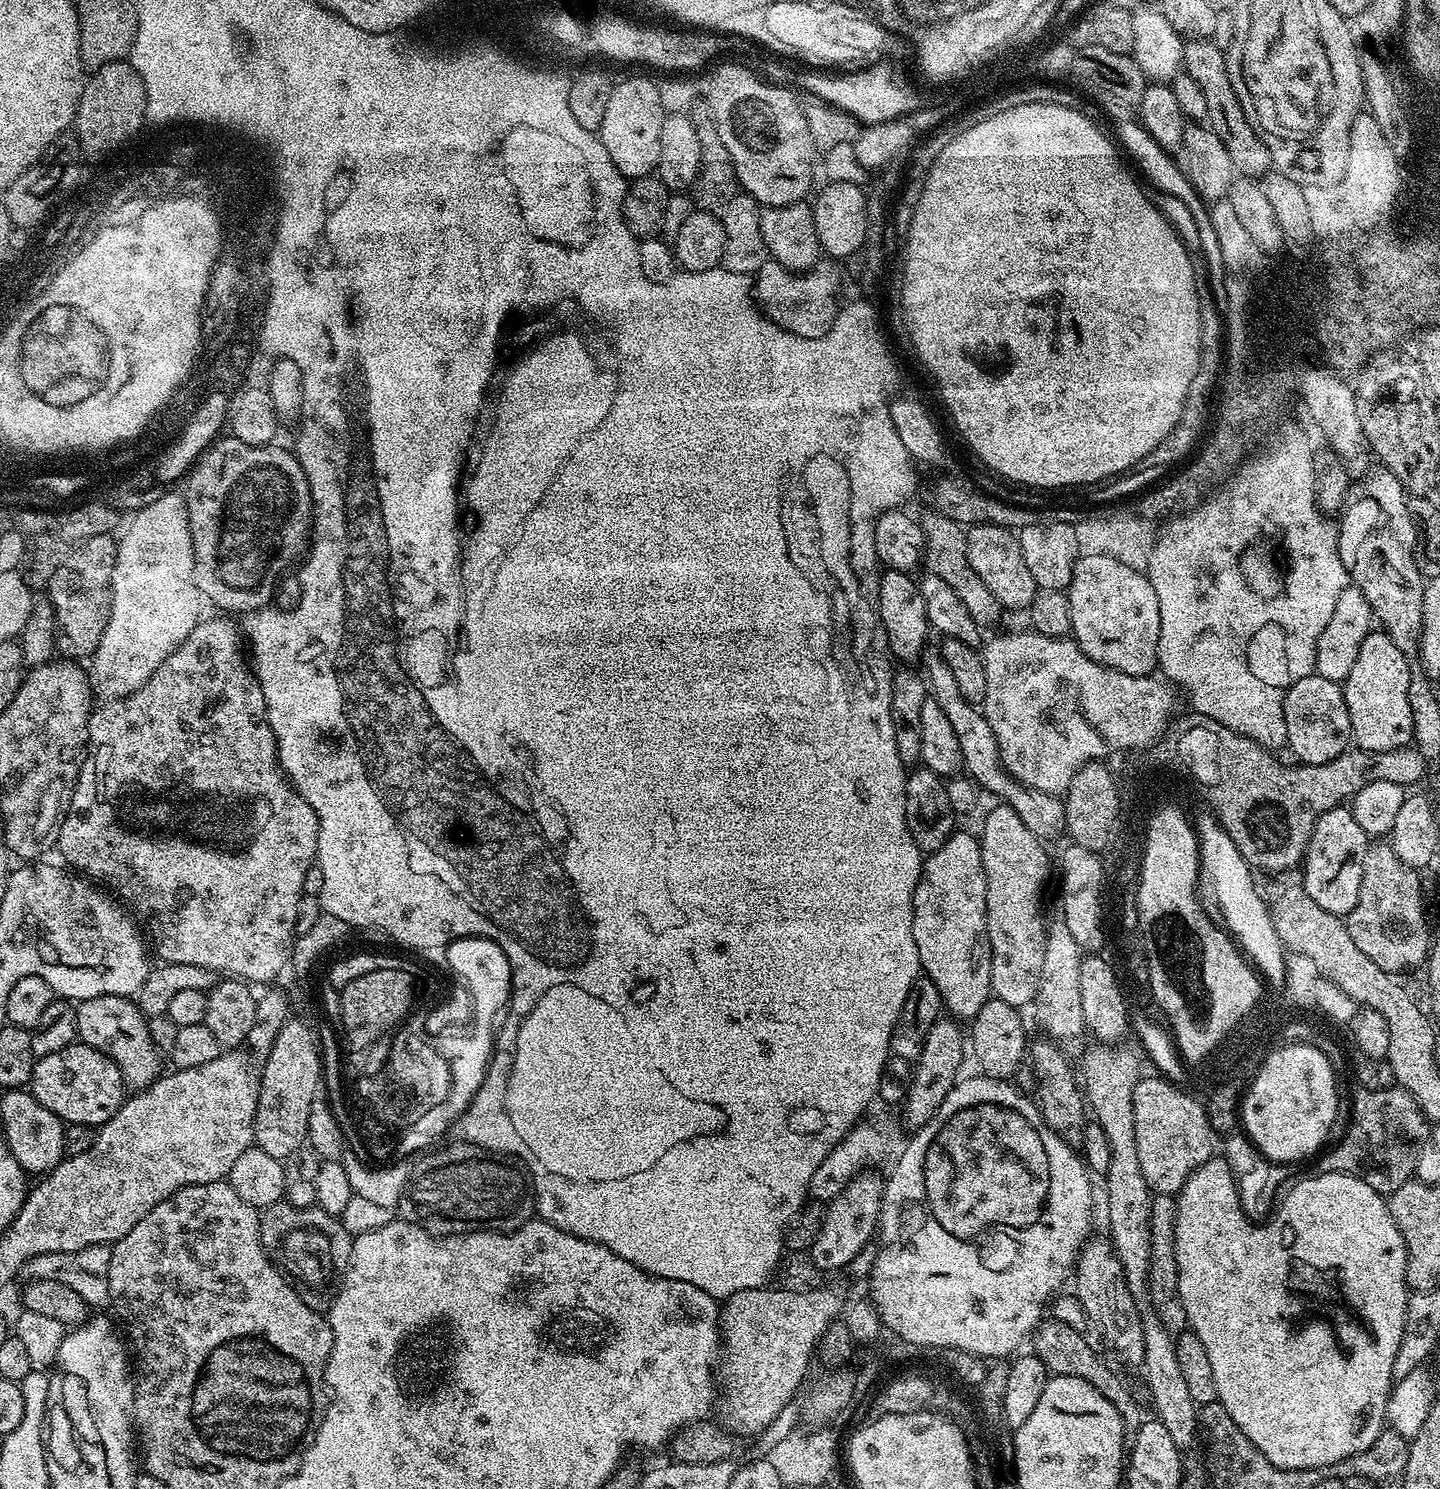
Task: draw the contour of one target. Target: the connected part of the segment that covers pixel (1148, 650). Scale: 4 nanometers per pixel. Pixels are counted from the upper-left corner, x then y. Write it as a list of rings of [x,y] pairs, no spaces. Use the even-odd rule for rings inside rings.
[[[1098,556],[1076,569],[1076,583],[1067,590],[1071,635],[1091,659],[1116,671],[1150,676],[1157,671],[1160,611],[1152,588],[1115,560]]]

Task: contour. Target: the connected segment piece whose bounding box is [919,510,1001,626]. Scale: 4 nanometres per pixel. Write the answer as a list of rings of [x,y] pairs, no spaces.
[[[928,510],[925,516],[919,517],[919,521],[920,528],[924,532],[922,556],[926,564],[928,560],[927,571],[933,576],[942,578],[942,582],[946,582],[946,586],[950,586],[950,590],[954,590],[954,594],[958,594],[962,606],[966,606],[966,611],[972,615],[976,624],[987,626],[987,624],[999,621],[1001,604],[998,602],[998,598],[994,598],[994,594],[990,594],[990,586],[986,586],[986,582],[982,582],[982,578],[978,578],[978,574],[974,574],[974,566],[970,566],[965,529],[937,510]]]

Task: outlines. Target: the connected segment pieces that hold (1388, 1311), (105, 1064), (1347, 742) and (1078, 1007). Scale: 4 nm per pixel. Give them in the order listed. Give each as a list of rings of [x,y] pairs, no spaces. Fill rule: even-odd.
[[[1213,1158],[1207,1160],[1202,1166],[1198,1166],[1198,1170],[1194,1170],[1190,1174],[1190,1178],[1186,1178],[1186,1182],[1181,1186],[1176,1196],[1174,1246],[1176,1247],[1176,1261],[1178,1262],[1178,1294],[1182,1298],[1182,1306],[1186,1310],[1188,1328],[1194,1334],[1198,1334],[1198,1338],[1202,1338],[1202,1346],[1206,1346],[1206,1355],[1210,1357],[1210,1367],[1214,1369],[1214,1382],[1218,1386],[1217,1401],[1222,1406],[1226,1406],[1230,1418],[1234,1418],[1234,1422],[1242,1430],[1242,1434],[1246,1434],[1246,1438],[1250,1438],[1250,1442],[1254,1442],[1254,1446],[1258,1450],[1262,1450],[1262,1454],[1271,1464],[1279,1468],[1289,1468],[1290,1470],[1321,1468],[1322,1466],[1330,1466],[1331,1464],[1342,1462],[1346,1458],[1350,1458],[1354,1454],[1358,1454],[1362,1450],[1369,1448],[1380,1437],[1380,1433],[1385,1431],[1386,1417],[1388,1415],[1388,1396],[1392,1393],[1394,1383],[1392,1378],[1394,1358],[1398,1354],[1398,1346],[1404,1337],[1404,1323],[1406,1322],[1406,1310],[1408,1309],[1408,1298],[1410,1295],[1408,1279],[1406,1278],[1406,1262],[1408,1261],[1406,1242],[1402,1238],[1402,1234],[1390,1214],[1387,1199],[1381,1193],[1375,1192],[1370,1186],[1366,1186],[1366,1182],[1362,1182],[1357,1176],[1348,1176],[1345,1172],[1320,1172],[1315,1175],[1298,1181],[1288,1193],[1285,1191],[1271,1217],[1263,1222],[1253,1222],[1245,1214],[1244,1208],[1240,1204],[1236,1177],[1232,1175],[1232,1166],[1227,1159],[1224,1161],[1219,1160],[1219,1158]]]
[[[81,1042],[65,1044],[62,1048],[54,1048],[45,1051],[45,1053],[45,1056],[43,1053],[37,1059],[32,1071],[30,1091],[36,1097],[37,1102],[46,1106],[46,1110],[50,1110],[59,1120],[63,1120],[65,1125],[87,1124],[89,1126],[99,1126],[105,1124],[120,1109],[121,1104],[126,1099],[126,1091],[124,1092],[126,1077],[111,1057]]]
[[[1315,674],[1294,682],[1284,693],[1284,721],[1286,722],[1287,751],[1292,751],[1297,761],[1302,764],[1321,764],[1338,758],[1338,754],[1347,752],[1353,743],[1350,726],[1350,710],[1346,710],[1344,689],[1337,681],[1322,678]]]
[[[1060,914],[1054,915],[1052,920],[1047,921],[1048,937],[1046,938],[1046,955],[1042,958],[1042,982],[1038,986],[1038,994],[1036,995],[1035,1007],[1040,1007],[1040,1024],[1045,1028],[1047,1035],[1053,1041],[1065,1042],[1064,1040],[1072,1040],[1075,1036],[1080,1036],[1086,1032],[1084,1015],[1082,1014],[1082,989],[1080,958],[1082,949],[1078,946],[1078,942],[1074,942],[1074,937],[1070,935],[1070,929]]]

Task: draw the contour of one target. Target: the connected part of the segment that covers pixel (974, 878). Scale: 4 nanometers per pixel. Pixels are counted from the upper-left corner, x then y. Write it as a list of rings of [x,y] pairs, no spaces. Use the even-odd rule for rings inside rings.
[[[957,830],[937,852],[927,853],[912,903],[912,933],[923,975],[938,986],[945,1009],[956,1018],[976,1016],[992,996],[987,889],[982,850],[973,833]]]

